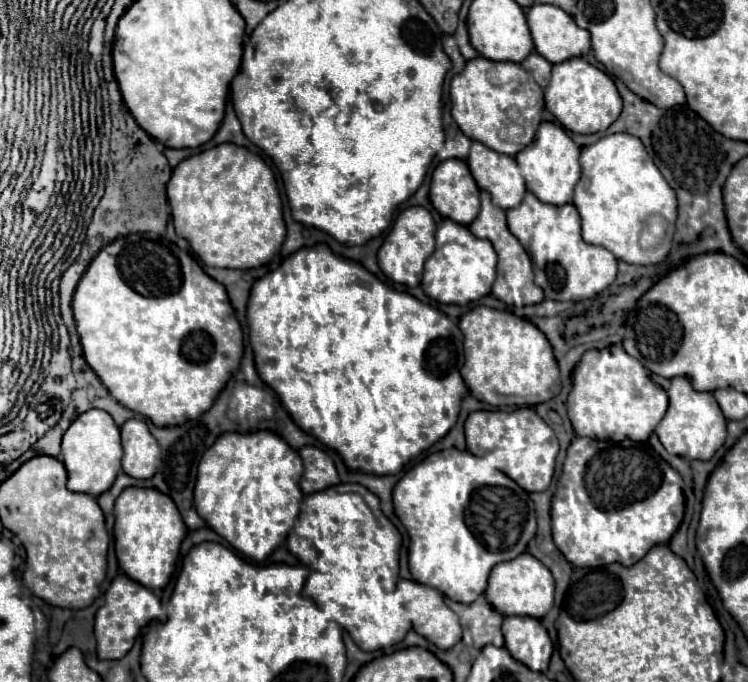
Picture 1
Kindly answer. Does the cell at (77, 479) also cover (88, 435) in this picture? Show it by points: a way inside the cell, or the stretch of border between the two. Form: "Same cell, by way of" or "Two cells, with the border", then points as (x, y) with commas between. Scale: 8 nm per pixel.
Same cell, by way of (90, 461)

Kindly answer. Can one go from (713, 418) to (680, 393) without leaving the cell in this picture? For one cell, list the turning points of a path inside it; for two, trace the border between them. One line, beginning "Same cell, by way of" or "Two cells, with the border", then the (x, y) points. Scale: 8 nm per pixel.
Same cell, by way of (693, 406)

